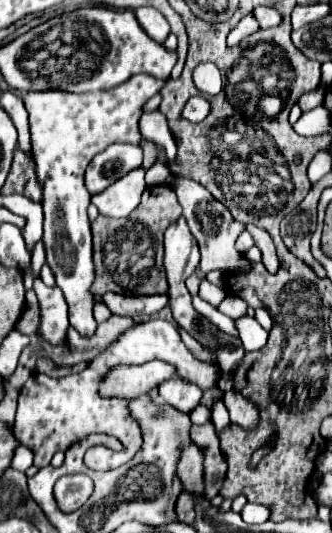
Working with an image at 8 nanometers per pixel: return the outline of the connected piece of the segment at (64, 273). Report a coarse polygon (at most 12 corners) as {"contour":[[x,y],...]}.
{"contour":[[167,79],[109,91],[31,91],[43,245],[91,337],[91,195],[111,143],[141,143],[143,105]]}

